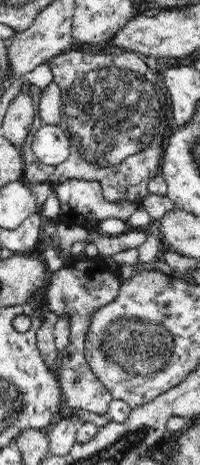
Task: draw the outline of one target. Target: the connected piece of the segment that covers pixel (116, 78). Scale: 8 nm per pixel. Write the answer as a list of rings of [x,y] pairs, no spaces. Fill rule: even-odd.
[[[69,49],[48,64],[53,82],[60,87],[62,127],[71,139],[70,154],[59,165],[45,165],[33,157],[32,145],[24,143],[23,180],[58,184],[72,179],[97,181],[107,201],[140,202],[149,194],[147,183],[160,170],[166,138],[175,129],[161,75],[133,52],[93,55]]]

